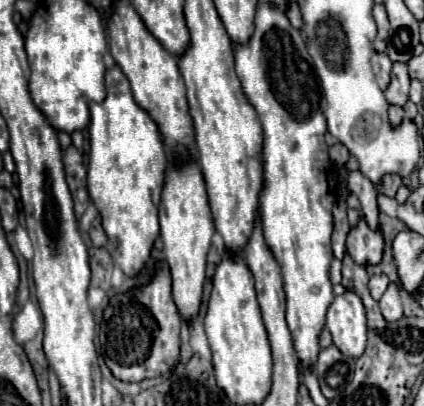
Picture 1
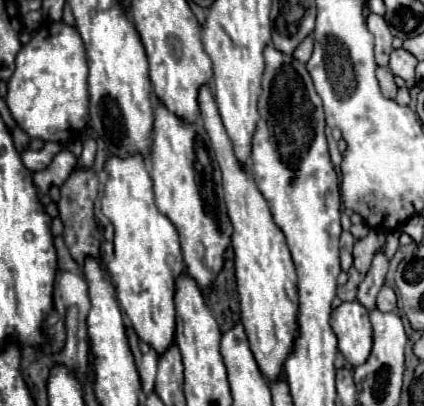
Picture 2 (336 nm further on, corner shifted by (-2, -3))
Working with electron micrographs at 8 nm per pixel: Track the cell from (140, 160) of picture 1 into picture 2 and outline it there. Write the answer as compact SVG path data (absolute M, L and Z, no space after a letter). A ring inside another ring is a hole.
M140 153L126 159L110 155L106 161L108 181L102 199L102 213L114 225L114 259L108 263L108 273L118 291L118 303L130 319L136 335L148 343L158 355L162 355L172 343L176 333L174 291L176 277L184 271L180 241L176 227L156 211L152 195L152 179L146 169L146 161Z

